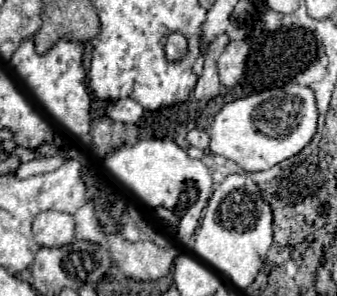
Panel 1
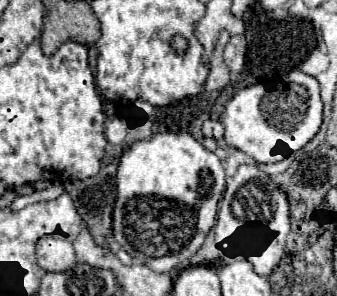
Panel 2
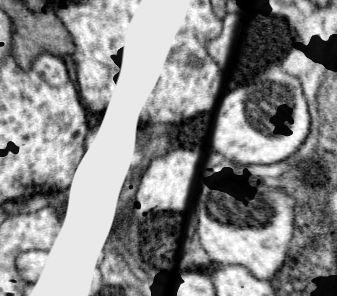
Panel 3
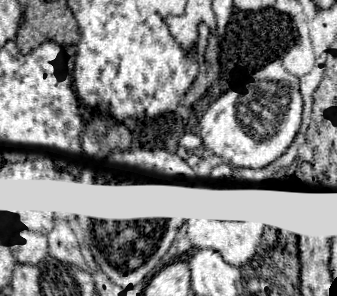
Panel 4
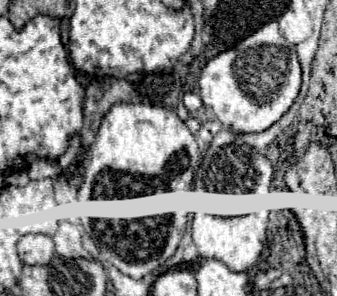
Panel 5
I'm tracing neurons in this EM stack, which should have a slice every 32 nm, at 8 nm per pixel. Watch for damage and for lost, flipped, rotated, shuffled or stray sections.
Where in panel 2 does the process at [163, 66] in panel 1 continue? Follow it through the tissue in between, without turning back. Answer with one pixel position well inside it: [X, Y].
[136, 61]

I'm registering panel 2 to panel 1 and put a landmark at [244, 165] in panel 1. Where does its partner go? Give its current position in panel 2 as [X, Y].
[255, 158]

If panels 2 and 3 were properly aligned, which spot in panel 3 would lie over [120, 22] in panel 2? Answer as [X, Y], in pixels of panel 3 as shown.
[91, 32]

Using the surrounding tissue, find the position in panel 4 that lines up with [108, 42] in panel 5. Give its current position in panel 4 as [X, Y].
[112, 76]

